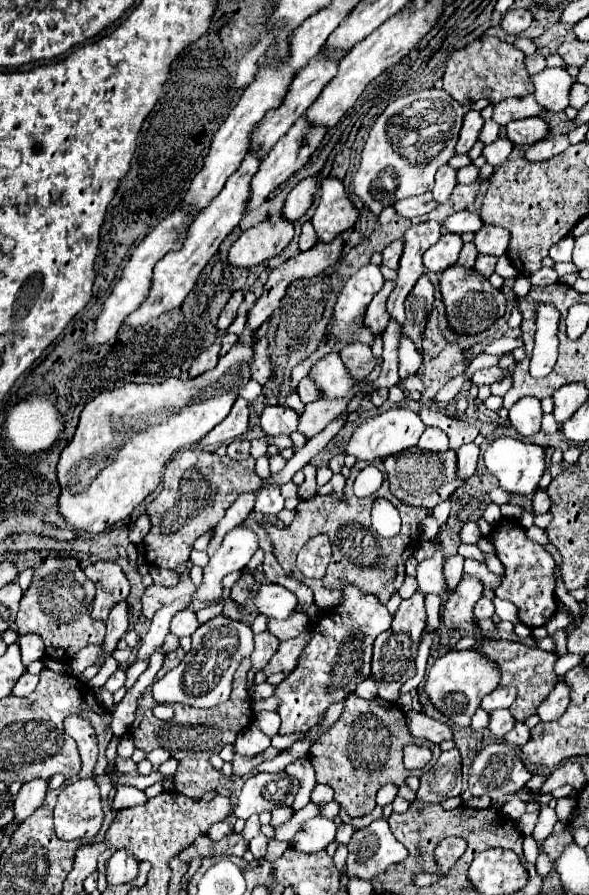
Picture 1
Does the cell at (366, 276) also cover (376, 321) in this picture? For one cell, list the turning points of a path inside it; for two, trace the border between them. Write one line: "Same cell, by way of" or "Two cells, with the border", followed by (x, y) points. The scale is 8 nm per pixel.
Two cells, with the border (366, 312), (369, 303), (373, 300), (373, 297), (375, 297), (375, 295), (379, 291), (381, 291), (386, 281)

